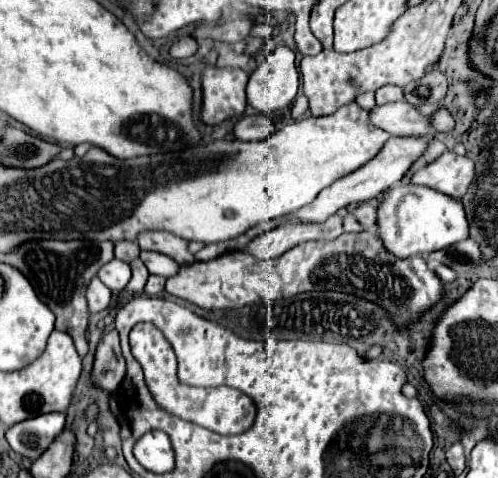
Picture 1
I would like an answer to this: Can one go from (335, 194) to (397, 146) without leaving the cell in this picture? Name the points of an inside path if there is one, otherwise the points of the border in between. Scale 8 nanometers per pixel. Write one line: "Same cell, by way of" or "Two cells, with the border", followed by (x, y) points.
Same cell, by way of (368, 172)

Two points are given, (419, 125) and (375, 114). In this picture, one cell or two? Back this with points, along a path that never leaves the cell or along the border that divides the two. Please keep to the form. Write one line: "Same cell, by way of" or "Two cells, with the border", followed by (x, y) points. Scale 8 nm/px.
Same cell, by way of (397, 121)

